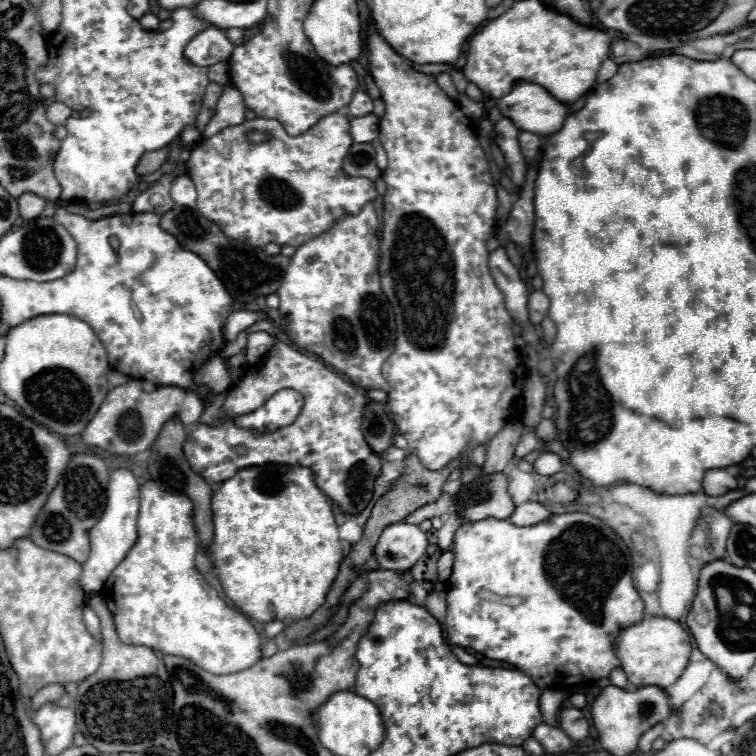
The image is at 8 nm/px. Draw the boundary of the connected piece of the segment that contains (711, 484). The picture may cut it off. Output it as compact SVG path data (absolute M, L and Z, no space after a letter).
M709 470L703 480L703 492L707 496L721 496L729 490L737 488L737 478L731 476L727 470Z

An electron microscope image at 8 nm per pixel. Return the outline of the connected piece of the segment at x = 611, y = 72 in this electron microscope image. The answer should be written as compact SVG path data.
M607 58L607 60L601 64L601 68L599 68L597 82L607 82L611 76L615 76L615 74L617 74L617 70L619 70L619 66L617 66L611 58Z

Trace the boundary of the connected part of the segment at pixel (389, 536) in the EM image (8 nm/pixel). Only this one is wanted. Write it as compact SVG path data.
M397 522L383 530L377 546L375 558L381 568L407 572L427 550L427 536L419 526Z

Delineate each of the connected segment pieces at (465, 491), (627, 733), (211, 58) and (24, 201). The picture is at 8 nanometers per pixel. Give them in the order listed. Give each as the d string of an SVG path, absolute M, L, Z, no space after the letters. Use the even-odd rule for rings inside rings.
M483 472L467 474L455 496L455 512L467 522L483 518L509 518L515 510L513 500L507 492L509 478L505 472L491 476Z
M611 684L597 696L591 714L603 748L611 754L631 754L637 748L641 734L669 716L669 700L667 694L657 686L645 686L637 688L637 692L631 692Z
M209 26L203 32L199 32L187 46L185 46L185 60L197 66L213 66L217 62L229 60L233 52L231 40L225 36L221 28Z
M25 192L23 196L19 196L19 212L23 218L33 220L43 212L43 208L45 208L45 198L31 192Z

